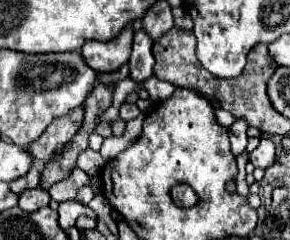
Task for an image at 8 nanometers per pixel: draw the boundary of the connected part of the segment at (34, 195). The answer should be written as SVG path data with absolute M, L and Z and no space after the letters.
M41 187L37 189L27 189L19 195L19 207L25 209L25 211L35 211L35 209L41 209L41 207L47 207L51 201L49 193Z

